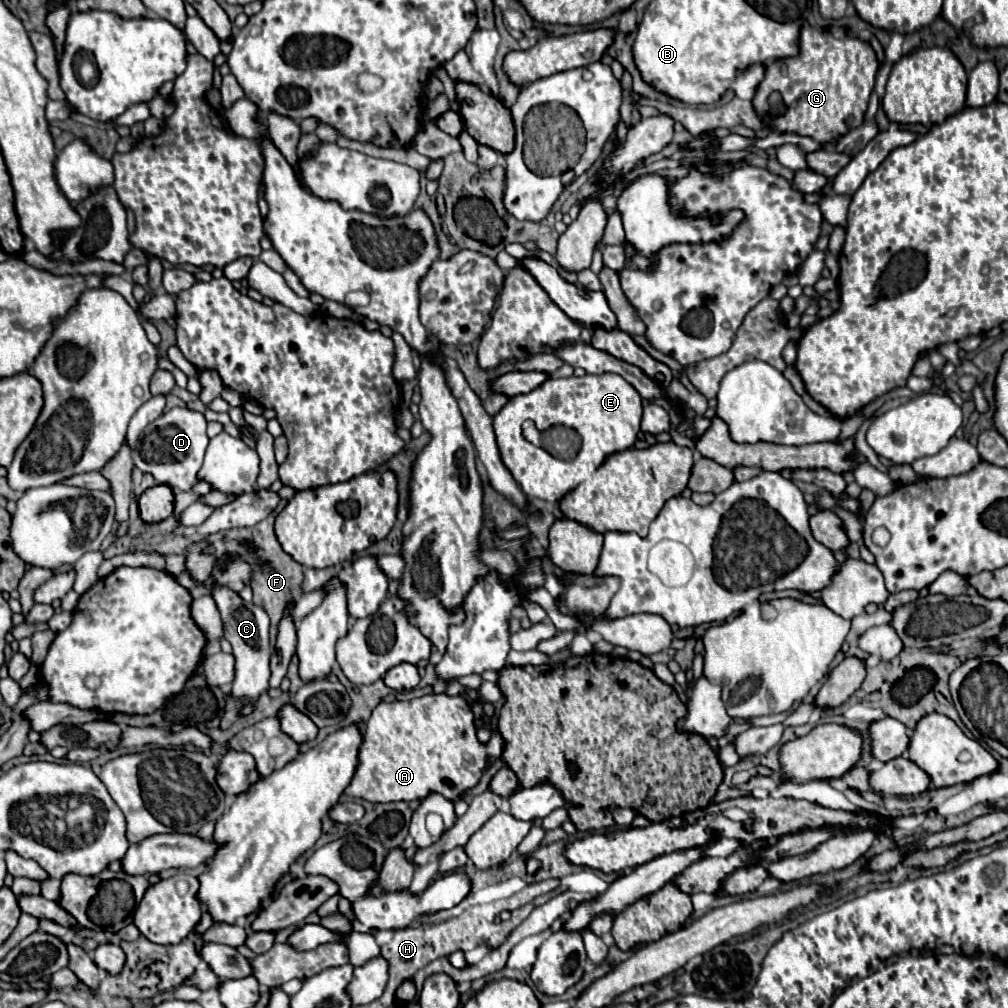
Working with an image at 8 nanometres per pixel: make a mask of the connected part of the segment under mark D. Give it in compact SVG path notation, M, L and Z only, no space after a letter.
M174 407L162 413L160 419L146 425L140 437L140 445L138 449L134 449L132 457L134 465L140 471L152 473L156 477L156 483L166 483L170 487L190 491L190 487L198 483L196 471L200 469L206 447L208 447L208 435L206 435L204 415L188 407Z

